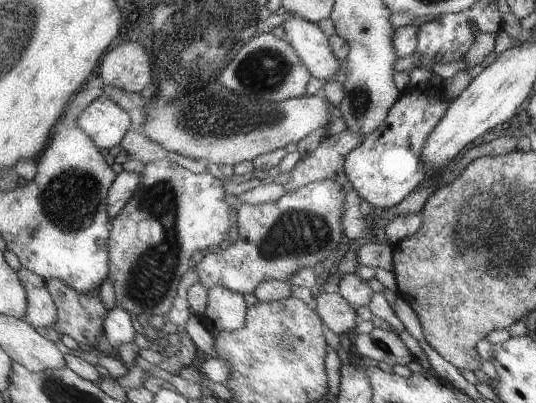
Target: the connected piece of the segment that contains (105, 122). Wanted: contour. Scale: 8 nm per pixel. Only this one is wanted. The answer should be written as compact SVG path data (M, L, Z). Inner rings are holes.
M99 98L91 106L85 108L83 116L77 120L77 126L83 128L89 136L93 136L99 148L113 148L121 144L125 134L131 130L135 122L135 114L127 112L113 98Z

